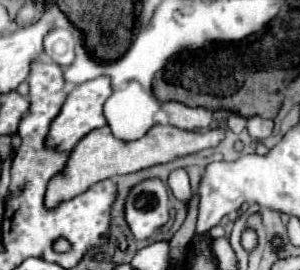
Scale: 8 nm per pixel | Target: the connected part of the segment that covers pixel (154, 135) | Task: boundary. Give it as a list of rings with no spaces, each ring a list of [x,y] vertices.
[[[222,123],[214,129],[206,129],[206,131],[182,131],[172,125],[154,125],[142,139],[120,141],[110,133],[110,129],[106,125],[100,129],[94,129],[78,141],[74,151],[70,151],[68,161],[64,163],[62,171],[58,171],[50,179],[46,195],[44,195],[44,207],[54,209],[62,201],[76,197],[76,195],[84,193],[88,187],[92,187],[94,183],[110,179],[114,175],[134,173],[134,171],[140,171],[140,169],[146,169],[146,167],[152,167],[158,163],[172,161],[182,155],[190,155],[190,153],[198,153],[208,147],[216,147],[224,139],[226,131],[228,131],[226,123]]]

